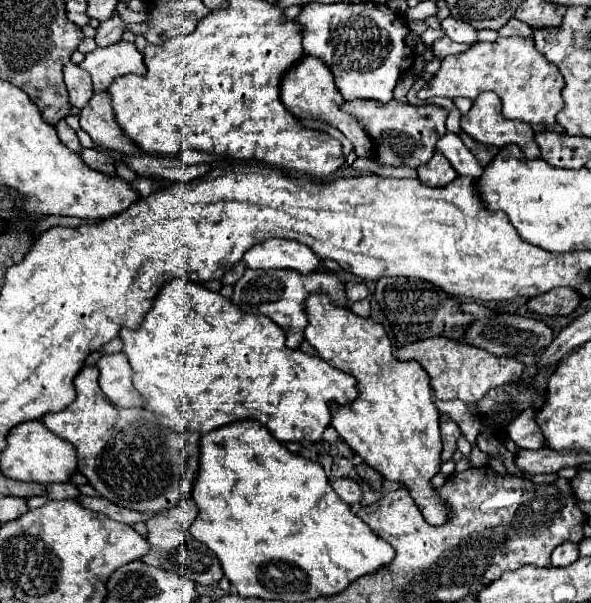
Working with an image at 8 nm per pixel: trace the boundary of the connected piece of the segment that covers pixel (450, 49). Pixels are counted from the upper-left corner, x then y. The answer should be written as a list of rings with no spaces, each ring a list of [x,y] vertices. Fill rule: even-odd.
[[[444,37],[444,39],[440,39],[440,41],[436,41],[436,43],[432,45],[432,49],[434,49],[434,57],[436,57],[436,59],[440,59],[440,61],[442,61],[444,57],[448,57],[448,55],[464,53],[468,47],[470,47],[470,45],[454,43],[454,41],[450,41],[448,37]]]

